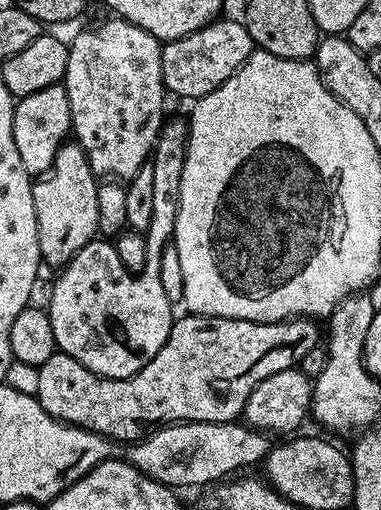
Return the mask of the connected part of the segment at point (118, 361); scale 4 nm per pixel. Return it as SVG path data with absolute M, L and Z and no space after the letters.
M167 120L158 132L152 154L156 188L152 223L145 231L148 263L144 263L144 271L129 273L124 263L120 263L113 244L106 239L95 239L62 266L50 289L48 312L58 349L101 377L124 379L136 375L164 347L174 326L176 313L170 310L172 303L160 284L160 259L164 247L171 244L176 227L180 179L184 175L189 138L190 126L185 120Z

